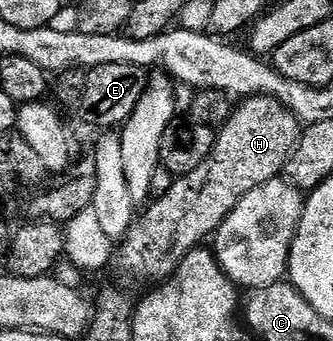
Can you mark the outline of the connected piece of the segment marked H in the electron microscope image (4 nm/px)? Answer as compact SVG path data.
M249 96L241 99L237 104L240 105L234 108L216 132L214 146L202 162L202 166L198 166L198 170L190 170L190 174L175 177L170 190L166 190L166 194L155 197L143 209L145 212L141 211L138 218L132 221L132 228L125 234L124 239L119 241L114 252L115 259L120 259L122 271L129 272L140 280L167 281L182 262L182 258L186 258L186 254L201 247L207 241L204 239L208 235L209 239L220 231L221 222L232 213L234 206L243 196L250 194L254 186L262 186L262 182L277 179L287 169L288 160L300 141L302 131L302 125L296 119L296 115L273 96Z

